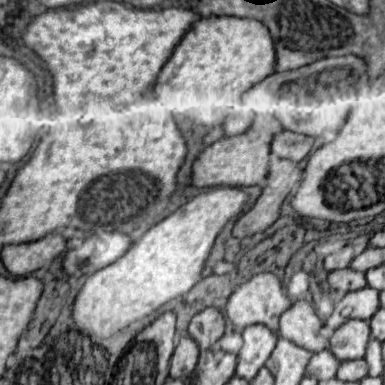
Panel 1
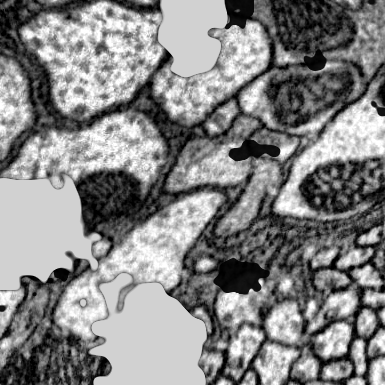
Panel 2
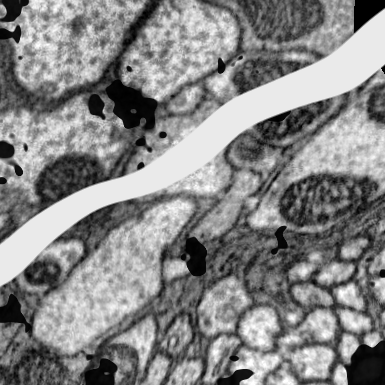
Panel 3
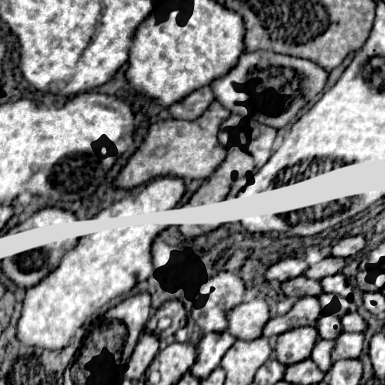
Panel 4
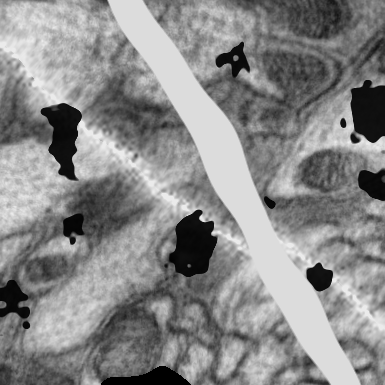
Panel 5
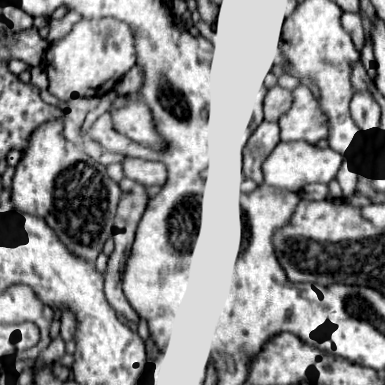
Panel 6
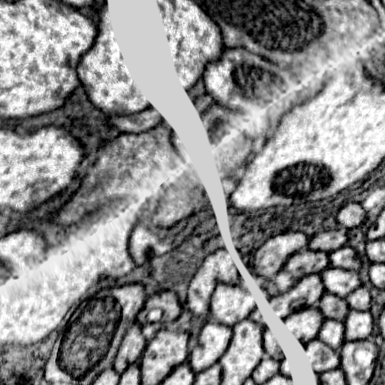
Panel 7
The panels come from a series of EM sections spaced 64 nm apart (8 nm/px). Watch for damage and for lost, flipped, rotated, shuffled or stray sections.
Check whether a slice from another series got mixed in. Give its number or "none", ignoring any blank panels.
6

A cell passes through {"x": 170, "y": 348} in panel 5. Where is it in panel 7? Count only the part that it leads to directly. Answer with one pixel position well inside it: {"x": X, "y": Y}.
{"x": 130, "y": 350}

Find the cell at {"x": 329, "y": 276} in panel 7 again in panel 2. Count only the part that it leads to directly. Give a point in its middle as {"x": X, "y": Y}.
{"x": 374, "y": 299}

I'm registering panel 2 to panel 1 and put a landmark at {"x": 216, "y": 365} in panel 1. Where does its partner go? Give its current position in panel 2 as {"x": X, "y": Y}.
{"x": 208, "y": 366}

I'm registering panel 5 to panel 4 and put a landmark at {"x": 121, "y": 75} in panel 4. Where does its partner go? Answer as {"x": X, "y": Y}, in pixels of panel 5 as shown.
{"x": 125, "y": 89}

